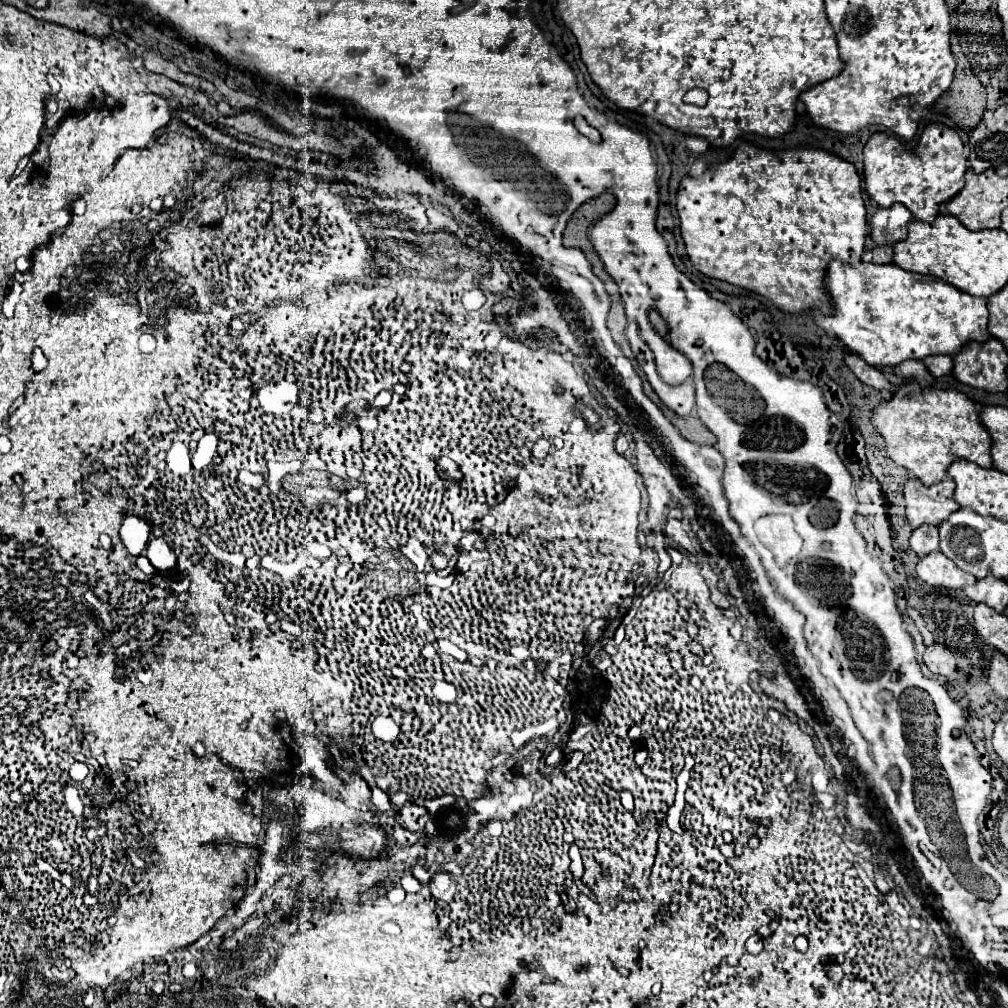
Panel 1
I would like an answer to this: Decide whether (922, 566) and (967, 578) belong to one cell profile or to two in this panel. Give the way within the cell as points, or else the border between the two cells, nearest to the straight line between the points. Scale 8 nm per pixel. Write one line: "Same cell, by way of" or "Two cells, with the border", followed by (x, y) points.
Same cell, by way of (945, 578)

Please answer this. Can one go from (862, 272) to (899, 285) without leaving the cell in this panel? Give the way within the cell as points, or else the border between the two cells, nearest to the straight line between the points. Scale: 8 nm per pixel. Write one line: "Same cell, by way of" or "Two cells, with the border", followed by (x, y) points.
Same cell, by way of (896, 276)

